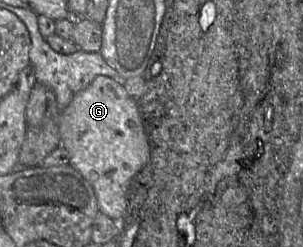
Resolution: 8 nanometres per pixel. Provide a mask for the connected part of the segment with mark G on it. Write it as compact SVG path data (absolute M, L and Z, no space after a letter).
M99 75L60 113L59 133L60 146L68 152L69 164L94 189L99 211L115 221L121 221L127 210L127 185L150 158L150 146L138 102L127 94L121 83Z

